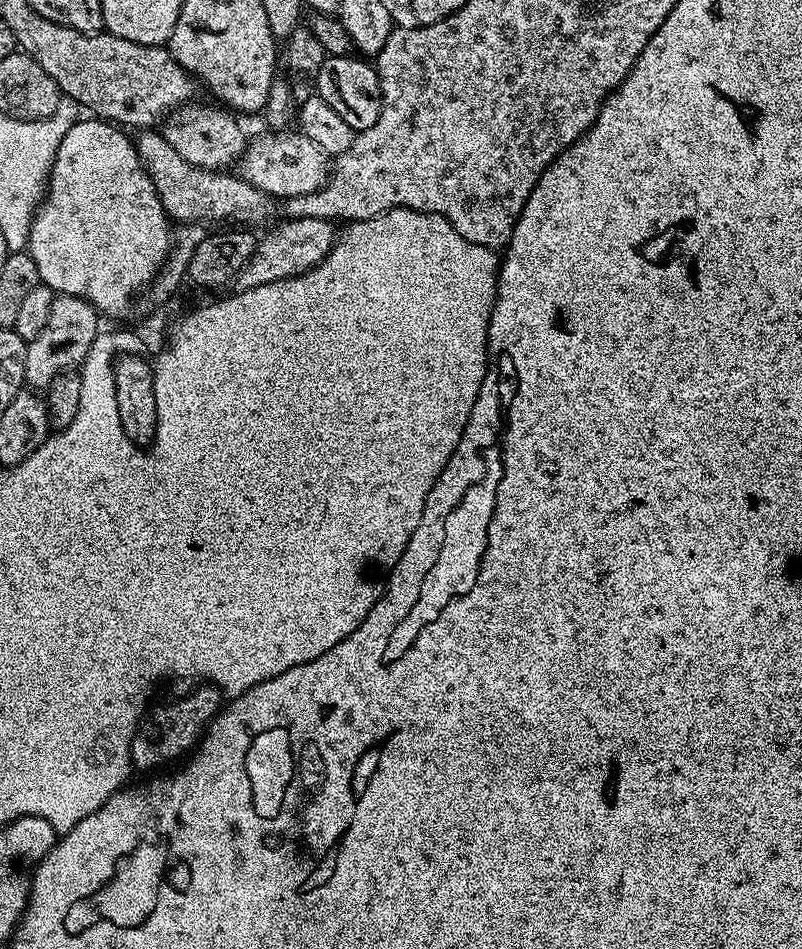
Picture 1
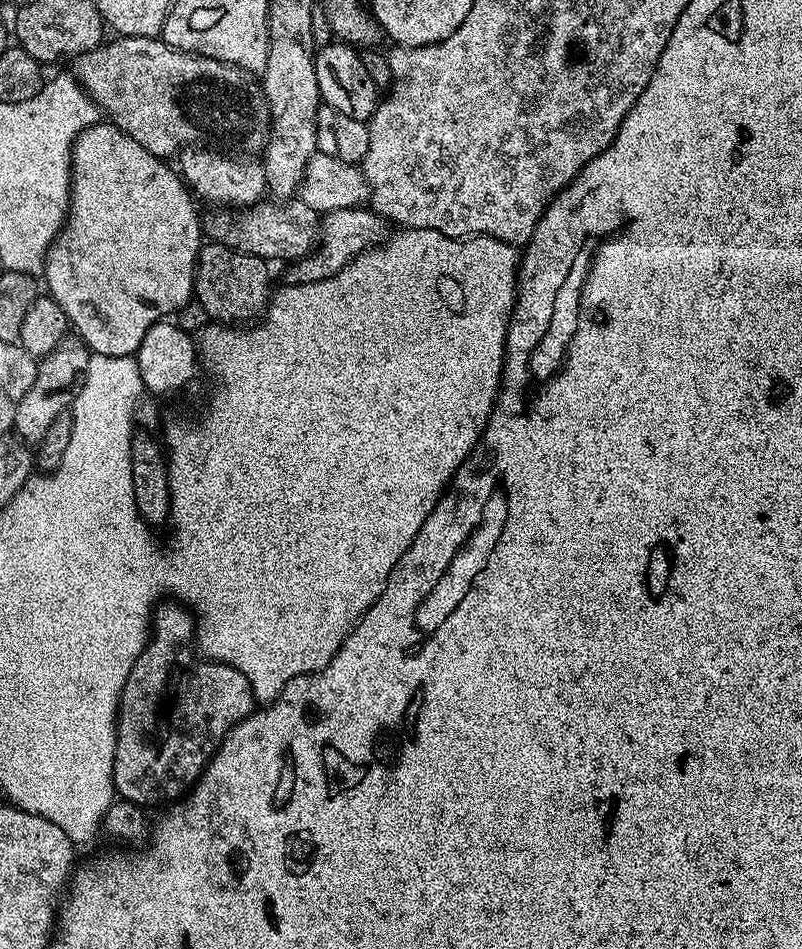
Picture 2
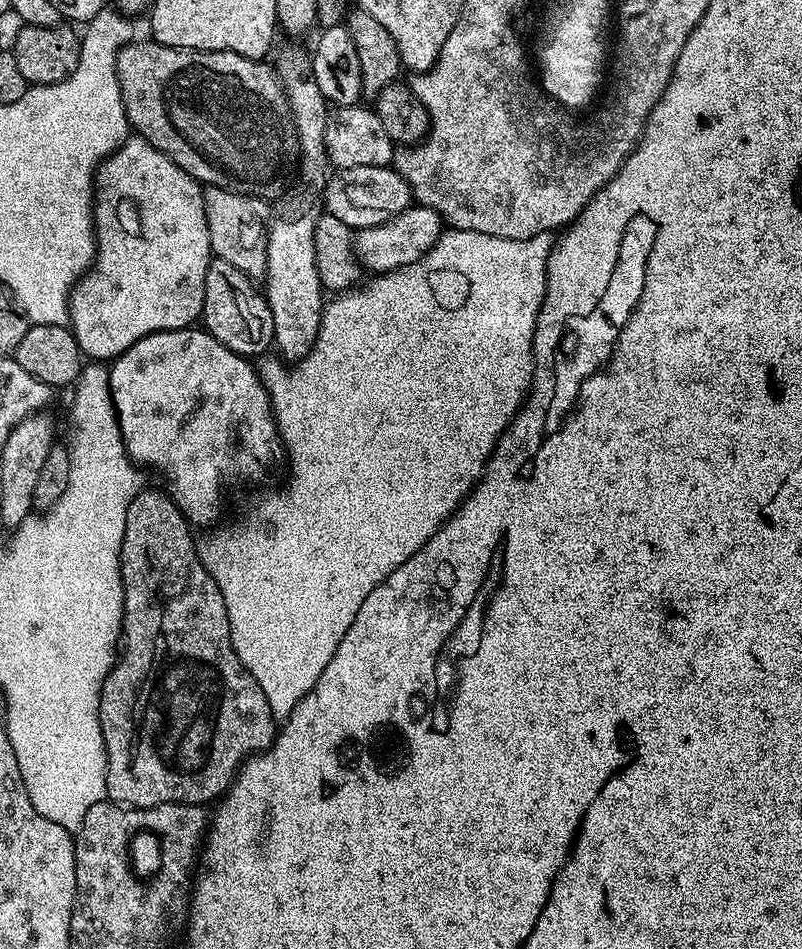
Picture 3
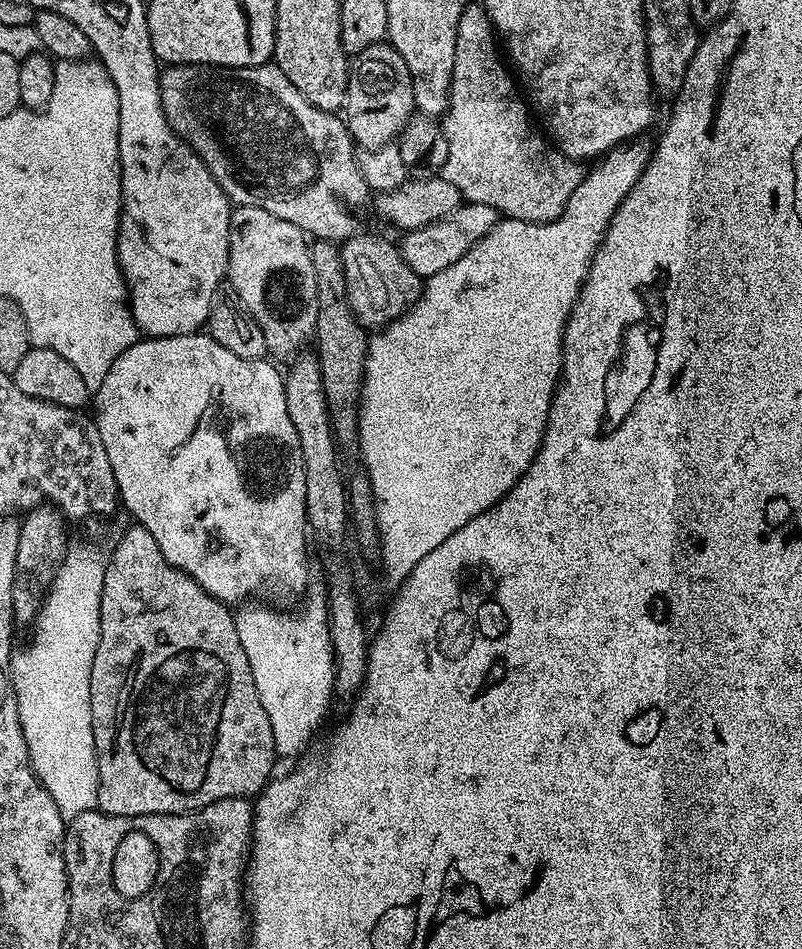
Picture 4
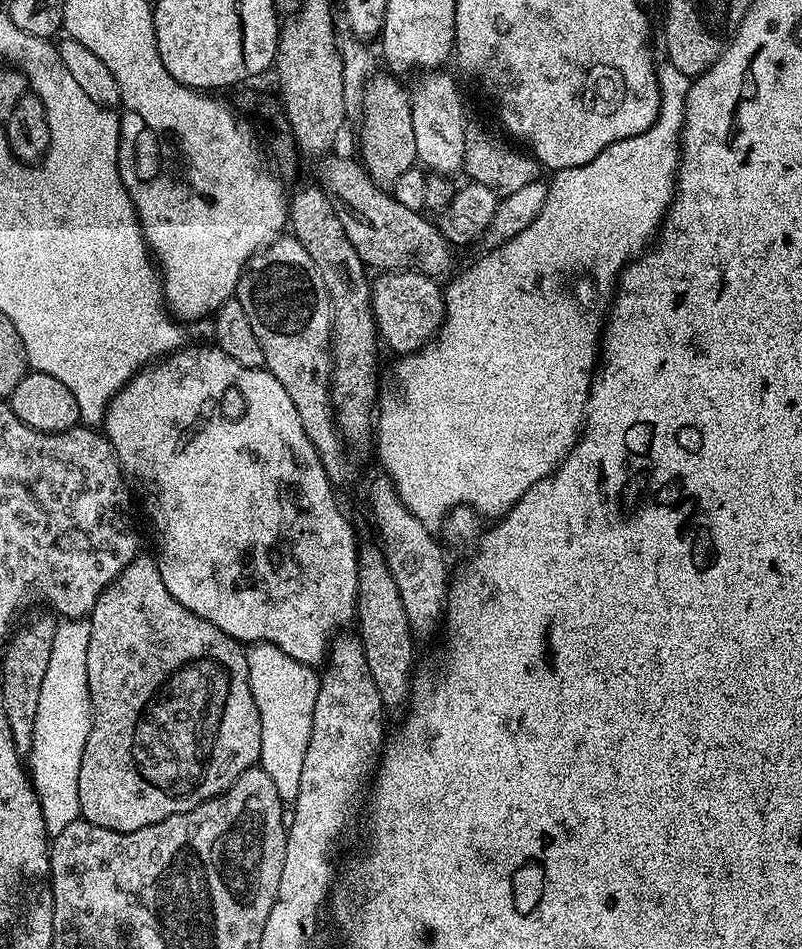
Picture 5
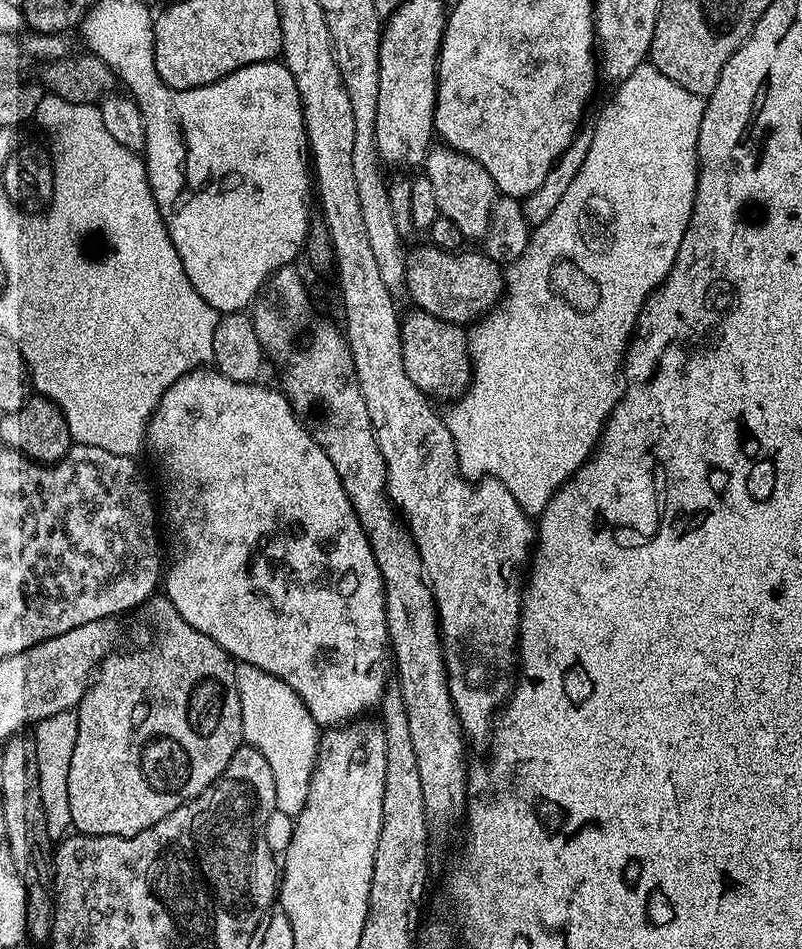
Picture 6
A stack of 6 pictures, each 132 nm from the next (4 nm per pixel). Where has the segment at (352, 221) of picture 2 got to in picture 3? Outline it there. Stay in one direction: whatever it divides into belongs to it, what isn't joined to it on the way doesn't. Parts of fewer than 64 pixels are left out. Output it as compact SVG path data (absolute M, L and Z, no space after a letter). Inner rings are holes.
M413 206L378 226L359 229L354 236L356 257L367 271L369 268L369 273L393 272L418 262L418 258L425 256L440 240L445 228L444 221L433 208Z

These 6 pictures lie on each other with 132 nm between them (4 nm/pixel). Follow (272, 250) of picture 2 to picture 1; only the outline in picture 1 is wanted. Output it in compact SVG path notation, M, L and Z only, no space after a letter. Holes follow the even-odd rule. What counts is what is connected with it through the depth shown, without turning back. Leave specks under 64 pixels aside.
M144 130L139 133L138 136L138 151L140 154L141 160L144 161L144 165L147 168L148 172L152 175L152 180L155 181L156 187L160 191L160 200L164 203L164 209L167 210L169 217L173 221L176 220L193 220L196 224L216 224L212 226L247 226L249 229L256 230L256 227L259 224L264 224L268 219L272 216L272 204L274 204L273 197L267 195L267 193L262 190L258 190L252 184L249 184L248 181L244 178L241 178L239 175L236 176L228 176L232 174L225 174L223 171L219 172L207 172L204 168L196 168L190 162L186 162L186 158L182 158L182 154L178 154L178 150L174 150L174 146L170 146L170 142L166 142L166 138L163 134L159 134L150 130Z

